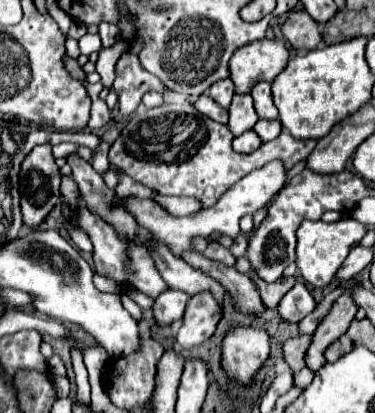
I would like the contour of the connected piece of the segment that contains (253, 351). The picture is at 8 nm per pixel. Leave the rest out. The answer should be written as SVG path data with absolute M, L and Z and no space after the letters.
M230 326L222 340L220 364L226 376L240 386L250 386L256 372L270 356L270 334L252 326Z

